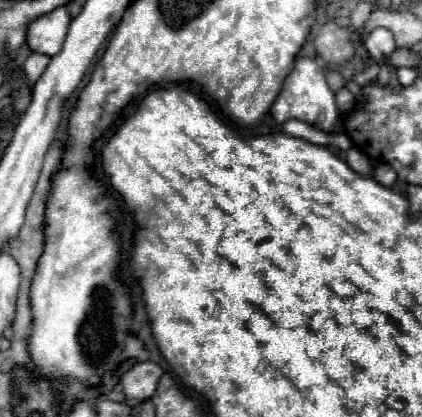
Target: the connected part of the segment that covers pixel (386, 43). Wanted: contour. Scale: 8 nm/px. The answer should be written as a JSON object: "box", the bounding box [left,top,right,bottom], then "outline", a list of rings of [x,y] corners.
{"box":[363,28,397,62],"outline":[[[377,28],[373,30],[365,40],[363,40],[363,46],[365,50],[369,52],[371,60],[375,62],[383,62],[385,58],[389,58],[397,46],[395,46],[395,40],[393,40],[393,34],[387,30],[387,28]]]}

